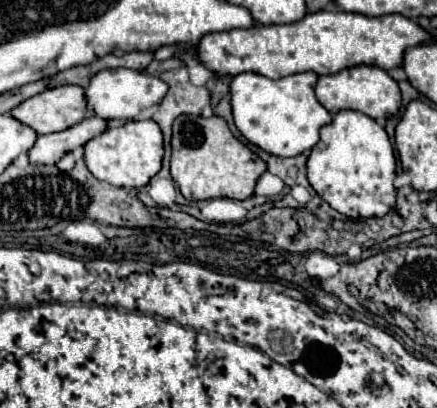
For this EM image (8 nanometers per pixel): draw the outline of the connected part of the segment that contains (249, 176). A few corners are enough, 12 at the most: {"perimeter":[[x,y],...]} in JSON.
{"perimeter":[[183,115],[171,175],[189,201],[249,199],[267,171],[223,117]]}

